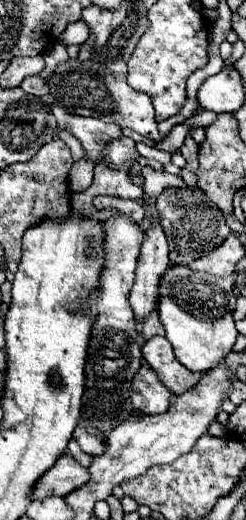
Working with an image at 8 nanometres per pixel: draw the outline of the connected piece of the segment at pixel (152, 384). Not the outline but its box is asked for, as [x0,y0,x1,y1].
[132,365,172,415]

